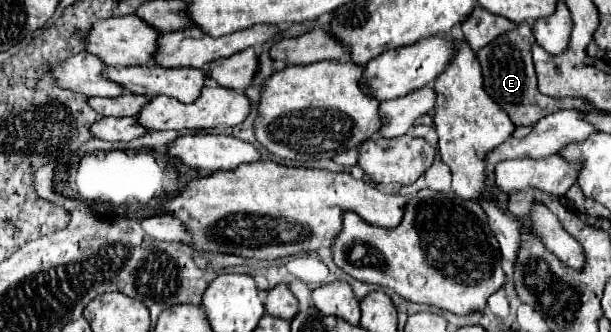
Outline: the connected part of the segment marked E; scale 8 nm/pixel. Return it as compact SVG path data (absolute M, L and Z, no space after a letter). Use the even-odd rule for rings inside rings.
M522 25L516 27L516 31L508 31L500 37L496 37L492 43L482 47L476 55L482 63L484 73L484 89L488 95L510 115L514 125L536 125L538 119L542 119L548 113L560 111L560 109L582 109L590 111L592 107L582 99L550 99L536 89L536 73L532 65L532 47L534 37L530 31L522 31Z

